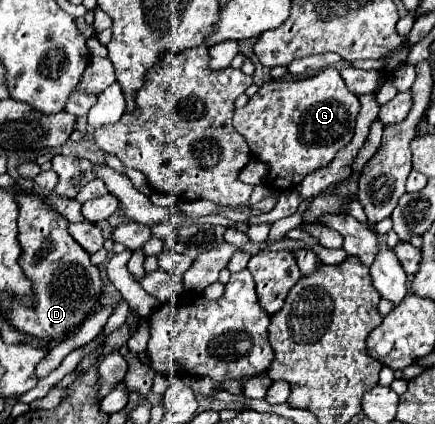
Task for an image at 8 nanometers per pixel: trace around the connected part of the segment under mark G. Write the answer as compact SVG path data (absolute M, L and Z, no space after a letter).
M326 68L320 74L306 80L270 80L262 84L260 90L248 100L248 104L234 112L234 128L238 134L244 136L252 154L270 166L270 174L264 180L264 184L270 188L294 188L308 174L328 166L336 158L338 150L350 144L358 112L358 96L354 96L346 88L336 68Z

